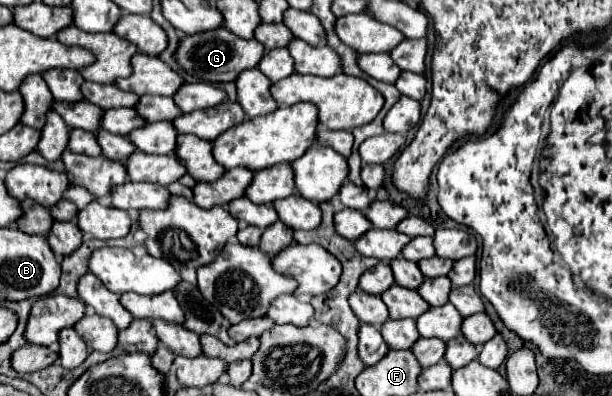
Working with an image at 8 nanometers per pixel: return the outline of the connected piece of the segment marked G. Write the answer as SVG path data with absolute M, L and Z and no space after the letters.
M220 27L218 31L206 31L198 35L190 35L180 41L180 47L176 51L176 61L190 73L196 75L208 83L222 83L222 81L236 81L236 77L244 69L258 67L260 59L264 57L264 47L256 39L240 39L232 31Z

